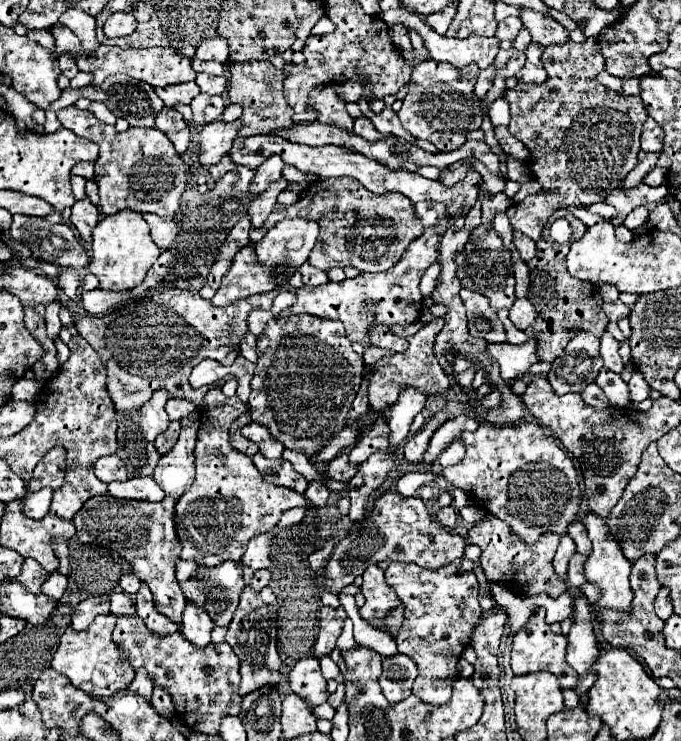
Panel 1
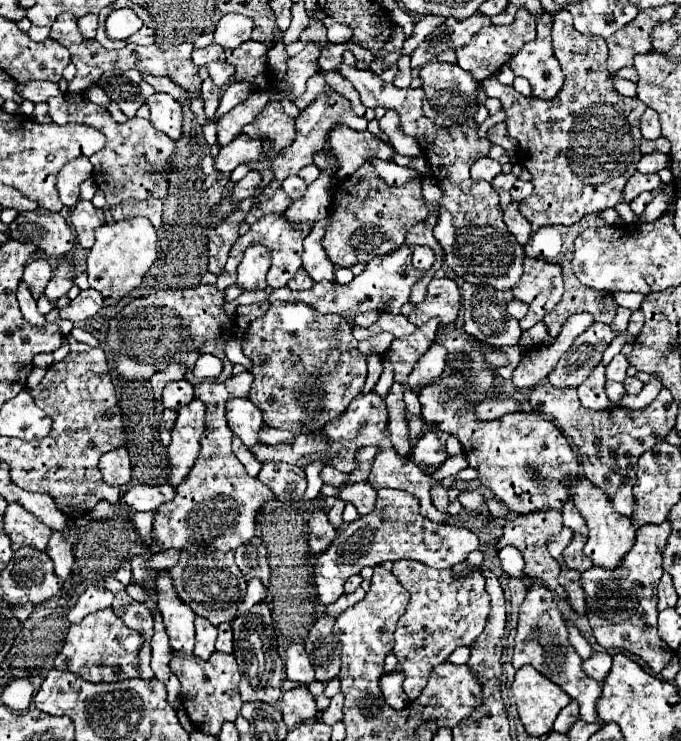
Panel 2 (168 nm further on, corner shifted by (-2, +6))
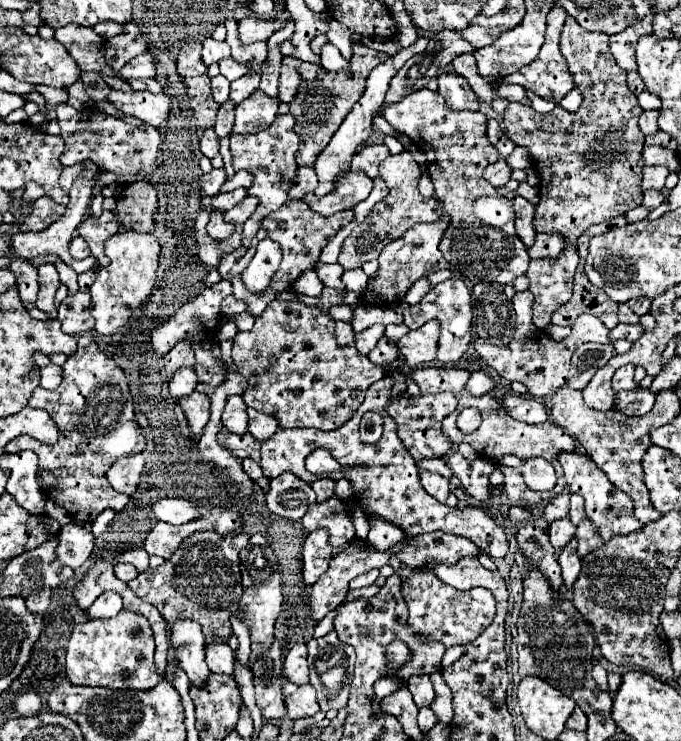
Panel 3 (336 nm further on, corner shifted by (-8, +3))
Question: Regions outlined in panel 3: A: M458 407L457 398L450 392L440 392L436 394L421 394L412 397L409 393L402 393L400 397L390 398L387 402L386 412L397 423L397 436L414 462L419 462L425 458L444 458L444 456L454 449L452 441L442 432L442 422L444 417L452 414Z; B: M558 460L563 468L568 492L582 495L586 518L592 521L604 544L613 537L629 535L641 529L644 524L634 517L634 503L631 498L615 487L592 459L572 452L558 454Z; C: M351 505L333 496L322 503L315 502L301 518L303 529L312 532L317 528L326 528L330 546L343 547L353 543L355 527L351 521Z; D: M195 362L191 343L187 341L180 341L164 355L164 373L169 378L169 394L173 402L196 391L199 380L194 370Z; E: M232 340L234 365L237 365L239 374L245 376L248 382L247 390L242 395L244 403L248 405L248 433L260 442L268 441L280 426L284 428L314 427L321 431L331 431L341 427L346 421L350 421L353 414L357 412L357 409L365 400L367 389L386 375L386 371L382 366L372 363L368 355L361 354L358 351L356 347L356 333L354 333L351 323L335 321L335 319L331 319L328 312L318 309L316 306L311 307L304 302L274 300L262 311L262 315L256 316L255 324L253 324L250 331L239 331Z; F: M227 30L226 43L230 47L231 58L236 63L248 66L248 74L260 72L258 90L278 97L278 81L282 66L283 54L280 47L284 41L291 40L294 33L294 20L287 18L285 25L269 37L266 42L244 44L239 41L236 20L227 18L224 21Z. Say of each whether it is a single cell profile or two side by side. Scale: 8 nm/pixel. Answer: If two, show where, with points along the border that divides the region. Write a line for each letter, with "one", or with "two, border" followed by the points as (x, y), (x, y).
A: one
B: one
C: one
D: two, border (193, 368), (191, 366), (181, 366), (169, 379)
E: two, border (248, 408), (252, 407), (270, 414), (278, 422), (279, 426)
F: two, border (266, 42), (267, 53), (260, 65), (260, 71)

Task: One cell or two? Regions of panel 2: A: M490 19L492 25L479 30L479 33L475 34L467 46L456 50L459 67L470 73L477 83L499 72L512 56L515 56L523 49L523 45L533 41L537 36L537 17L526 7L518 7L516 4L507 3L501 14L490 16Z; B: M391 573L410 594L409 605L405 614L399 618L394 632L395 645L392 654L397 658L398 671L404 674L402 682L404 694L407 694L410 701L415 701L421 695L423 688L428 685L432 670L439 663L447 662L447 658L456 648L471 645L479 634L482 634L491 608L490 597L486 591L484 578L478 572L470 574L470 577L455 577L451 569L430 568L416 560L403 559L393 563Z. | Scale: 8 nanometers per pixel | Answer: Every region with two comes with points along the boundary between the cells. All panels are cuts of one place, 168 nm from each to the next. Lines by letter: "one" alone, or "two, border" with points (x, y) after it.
A: two, border (518, 7), (515, 20), (507, 24), (492, 25)
B: one

